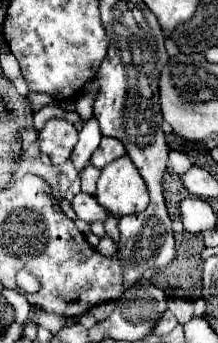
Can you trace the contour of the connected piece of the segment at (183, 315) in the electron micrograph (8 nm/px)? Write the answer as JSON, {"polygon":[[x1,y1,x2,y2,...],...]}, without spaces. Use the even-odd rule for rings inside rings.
{"polygon":[[170,298,168,300,168,310,178,318,180,324,186,324,192,318,194,302,192,300,184,300,184,298]]}

